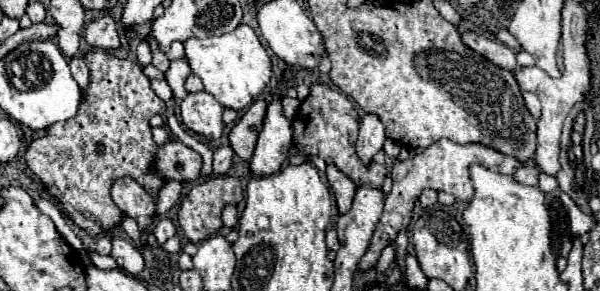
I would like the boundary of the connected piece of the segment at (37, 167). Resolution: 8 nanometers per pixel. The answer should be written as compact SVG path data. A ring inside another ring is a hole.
M92 51L84 57L84 61L90 67L90 87L88 87L86 99L82 101L76 117L62 121L62 123L54 123L46 131L44 137L34 139L26 151L26 163L28 163L28 169L36 177L40 177L40 181L48 187L48 191L62 203L68 217L78 227L86 229L90 235L98 235L98 233L110 231L110 227L120 223L120 217L122 217L122 211L110 199L112 181L116 181L120 177L134 177L154 197L158 195L160 187L164 185L162 179L148 173L152 159L154 159L154 153L158 149L158 145L152 141L148 121L152 115L164 115L166 105L150 89L150 81L142 73L142 67L138 63L118 59L106 51Z

